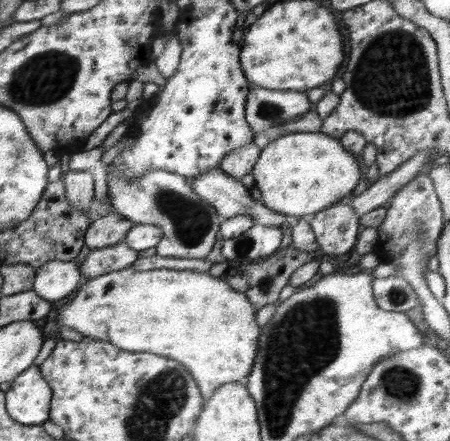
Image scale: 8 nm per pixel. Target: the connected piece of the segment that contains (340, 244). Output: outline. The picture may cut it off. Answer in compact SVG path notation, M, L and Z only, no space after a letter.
M341 199L310 216L309 224L325 254L340 256L351 250L361 230L349 199Z

